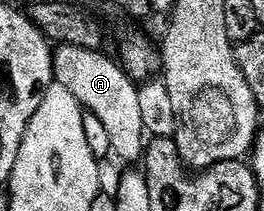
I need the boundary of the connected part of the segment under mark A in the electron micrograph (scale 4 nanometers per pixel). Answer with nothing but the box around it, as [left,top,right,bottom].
[54,45,147,160]

